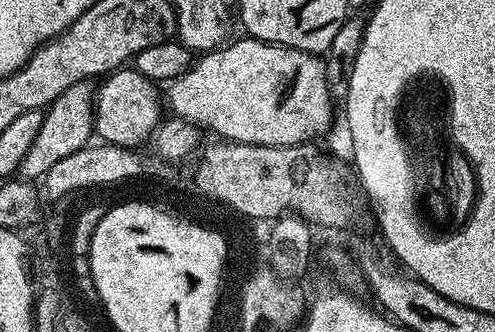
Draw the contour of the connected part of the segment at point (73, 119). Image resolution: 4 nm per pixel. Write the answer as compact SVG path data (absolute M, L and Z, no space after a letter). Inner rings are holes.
M82 80L69 86L65 94L47 105L37 130L37 138L33 138L33 146L29 146L25 158L19 164L17 172L22 179L28 182L38 181L49 170L49 166L53 166L53 162L61 162L61 158L88 147L95 130L95 94L92 81Z

